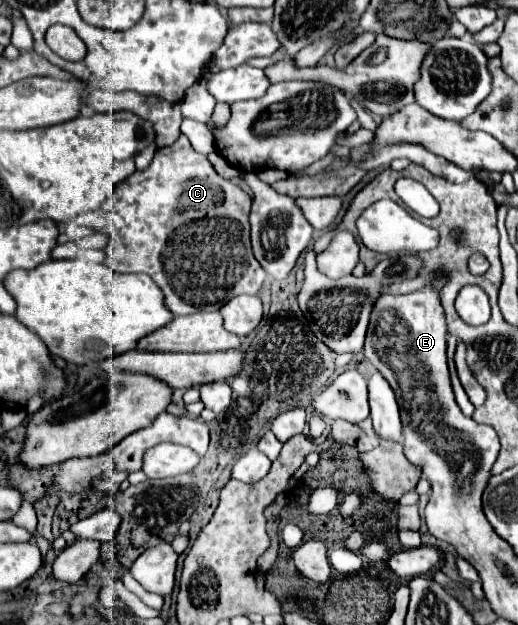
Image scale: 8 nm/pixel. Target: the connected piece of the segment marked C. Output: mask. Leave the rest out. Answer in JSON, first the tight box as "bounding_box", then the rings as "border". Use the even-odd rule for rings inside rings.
{"bounding_box":[74,134,266,314],"border":[[[180,134],[172,146],[156,150],[152,164],[146,170],[134,172],[126,182],[118,184],[114,194],[104,200],[98,214],[80,214],[74,222],[92,226],[110,236],[106,246],[106,266],[110,270],[122,274],[148,274],[160,286],[164,304],[172,314],[196,314],[204,310],[220,310],[220,306],[234,296],[256,294],[260,290],[266,272],[260,262],[256,262],[250,248],[250,206],[252,196],[230,180],[220,178],[208,158],[198,154],[190,140]],[[170,238],[182,240],[182,254],[172,254],[168,246]]]}

